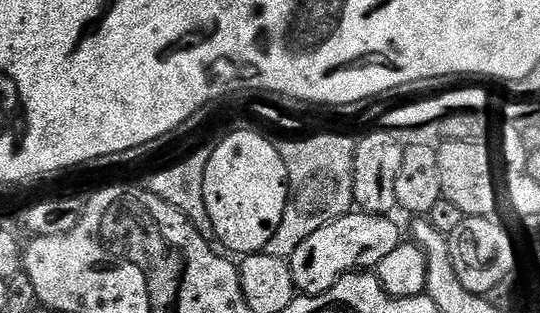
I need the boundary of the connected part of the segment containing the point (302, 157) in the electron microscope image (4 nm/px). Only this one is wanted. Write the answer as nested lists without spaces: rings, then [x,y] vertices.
[[[314,133],[309,137],[286,137],[283,138],[283,143],[277,144],[280,157],[284,161],[286,166],[286,183],[290,186],[290,196],[286,202],[286,208],[284,209],[284,217],[280,221],[280,229],[276,229],[276,233],[272,233],[272,241],[268,241],[268,245],[265,249],[265,254],[272,257],[280,257],[284,260],[289,260],[292,253],[296,253],[296,249],[300,249],[300,245],[304,245],[304,241],[308,241],[308,237],[312,237],[312,233],[316,233],[316,229],[324,229],[324,225],[328,225],[332,221],[336,221],[340,217],[351,214],[355,210],[356,204],[354,201],[354,158],[356,157],[356,149],[358,144],[355,136],[350,133]]]

